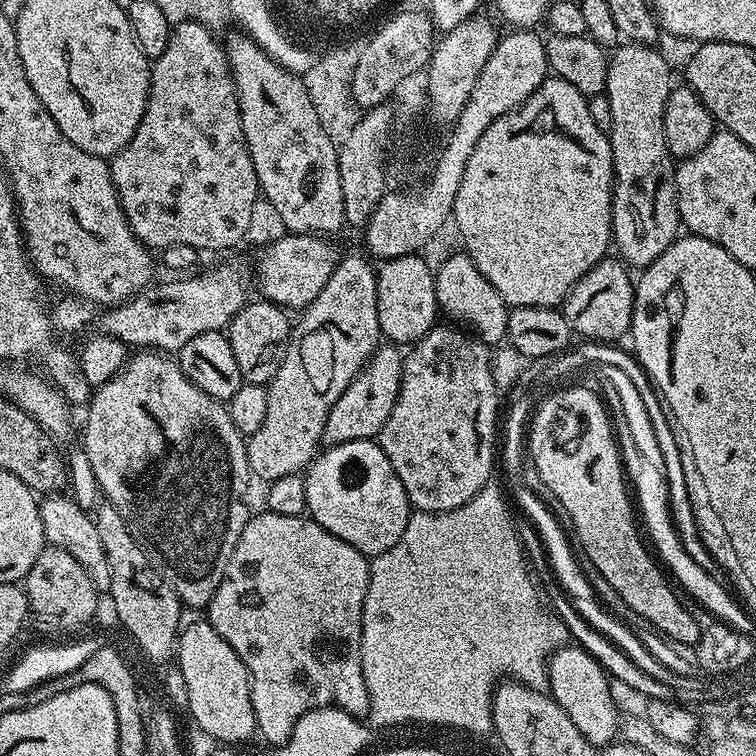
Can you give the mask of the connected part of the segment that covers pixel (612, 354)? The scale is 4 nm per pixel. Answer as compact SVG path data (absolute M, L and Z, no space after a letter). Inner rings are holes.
M584 342L581 343L579 347L582 350L585 361L592 363L593 360L597 366L606 364L618 366L618 370L623 370L623 372L630 377L630 382L634 382L634 387L637 388L638 394L642 396L643 405L646 406L646 411L650 414L650 420L654 426L655 437L658 438L658 447L662 450L662 459L665 463L666 484L669 486L669 510L672 515L673 524L677 530L678 538L680 539L679 547L686 554L690 554L690 558L694 558L694 562L698 562L698 566L702 566L702 570L715 573L717 571L716 560L712 557L711 550L704 545L703 538L700 537L700 524L696 521L696 508L692 505L692 492L688 489L689 469L686 467L686 456L682 451L682 444L678 439L677 429L674 427L673 421L666 411L666 405L660 393L657 392L656 385L652 383L651 378L649 378L644 367L640 365L635 355L628 350L623 352L620 346L617 346L615 343ZM684 464L686 469L684 469Z

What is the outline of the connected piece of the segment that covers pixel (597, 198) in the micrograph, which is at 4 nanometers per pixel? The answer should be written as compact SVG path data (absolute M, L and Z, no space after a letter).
M546 79L524 104L492 123L466 162L452 220L460 231L463 251L512 308L563 305L578 278L609 255L613 243L612 147L607 132L598 130L590 118L588 101L570 82Z

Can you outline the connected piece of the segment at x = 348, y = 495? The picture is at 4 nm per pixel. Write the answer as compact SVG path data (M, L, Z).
M375 439L325 447L307 465L304 481L307 515L342 542L350 542L363 556L382 554L402 538L410 515L406 490Z

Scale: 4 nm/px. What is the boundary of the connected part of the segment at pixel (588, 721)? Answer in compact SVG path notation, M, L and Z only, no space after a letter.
M568 647L557 648L548 661L547 691L558 702L558 706L562 706L566 714L570 714L570 722L574 722L578 730L582 730L582 734L591 744L607 746L617 739L622 723L621 713L616 713L610 677L585 648Z

